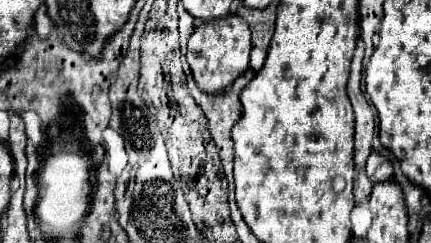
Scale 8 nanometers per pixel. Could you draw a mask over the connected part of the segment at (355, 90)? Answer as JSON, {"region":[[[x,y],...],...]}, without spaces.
{"region":[[[359,36],[357,48],[353,54],[353,62],[351,62],[351,76],[349,76],[349,84],[347,84],[347,94],[349,94],[349,100],[355,110],[355,168],[357,170],[365,168],[365,160],[371,154],[371,140],[373,140],[373,130],[375,130],[373,110],[369,108],[369,104],[361,92],[363,52],[365,52],[365,42]]]}

